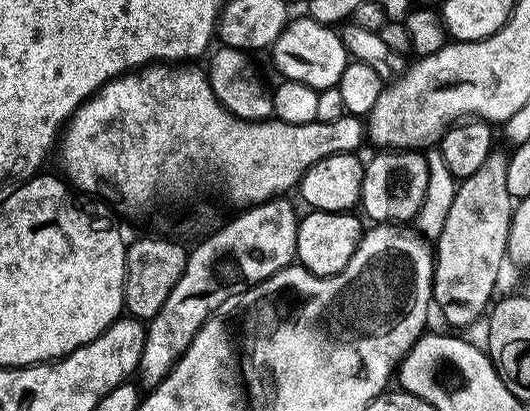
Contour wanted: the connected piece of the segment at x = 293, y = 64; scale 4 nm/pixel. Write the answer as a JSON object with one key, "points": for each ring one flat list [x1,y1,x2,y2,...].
{"points":[[309,18,291,19,272,45,274,64,283,72,281,75,285,79,304,82,304,86,312,86,319,90,337,86,340,74,344,74,346,69,348,53,341,35,334,31,333,27,318,24]]}

